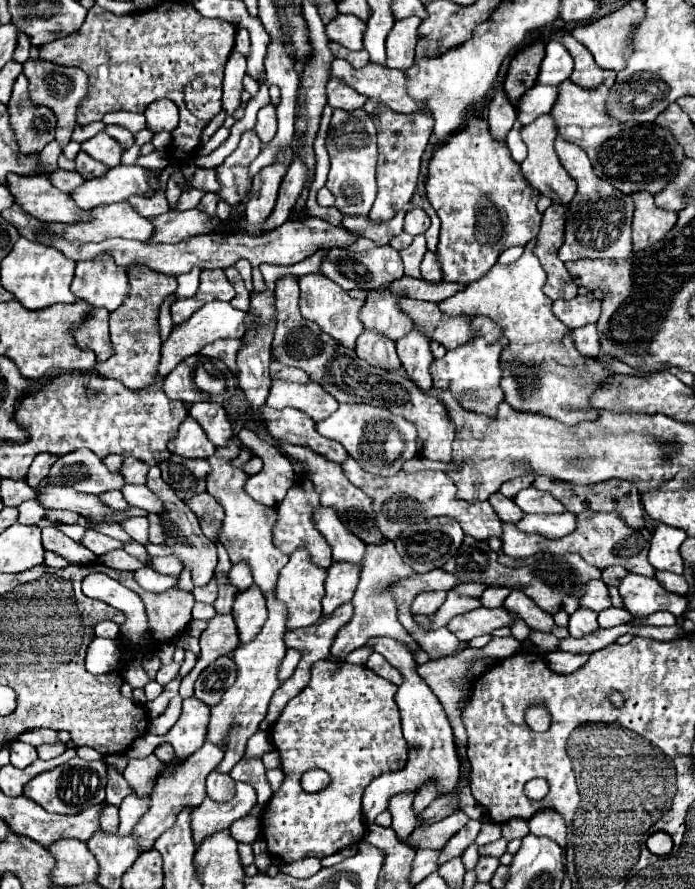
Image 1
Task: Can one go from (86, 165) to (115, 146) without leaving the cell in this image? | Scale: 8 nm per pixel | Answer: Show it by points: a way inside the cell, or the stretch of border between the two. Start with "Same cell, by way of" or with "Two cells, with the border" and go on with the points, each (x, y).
Two cells, with the border (80, 150), (86, 151), (95, 161), (100, 161), (108, 168)

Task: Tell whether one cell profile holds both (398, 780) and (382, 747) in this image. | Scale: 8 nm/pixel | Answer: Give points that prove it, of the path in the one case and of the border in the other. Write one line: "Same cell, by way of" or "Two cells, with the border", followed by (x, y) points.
Two cells, with the border (362, 796), (373, 779), (380, 777), (383, 773), (400, 771), (407, 764), (408, 745), (402, 734), (400, 712)

